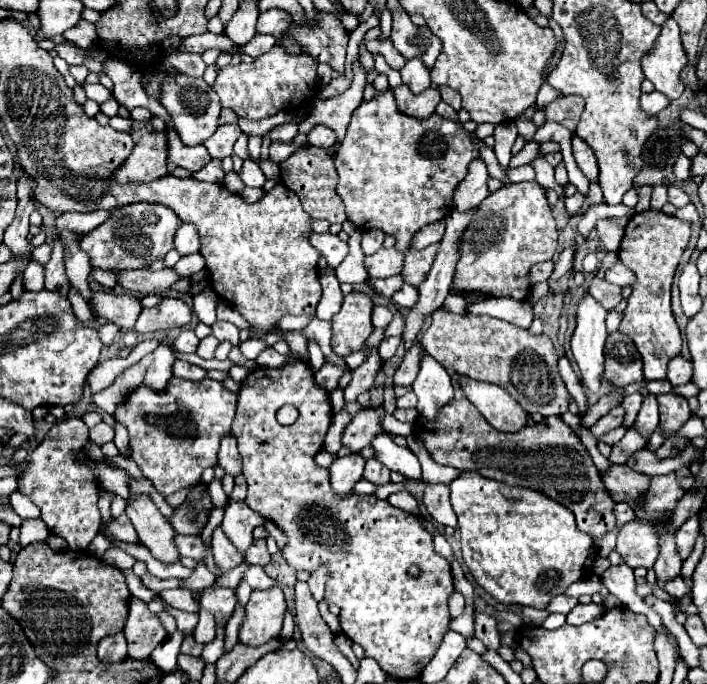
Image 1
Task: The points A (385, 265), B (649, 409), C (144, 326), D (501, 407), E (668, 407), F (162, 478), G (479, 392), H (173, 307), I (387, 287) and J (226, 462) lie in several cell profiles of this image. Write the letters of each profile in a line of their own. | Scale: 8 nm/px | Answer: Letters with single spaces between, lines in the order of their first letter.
A
B
C H
D G
E
F
I
J

